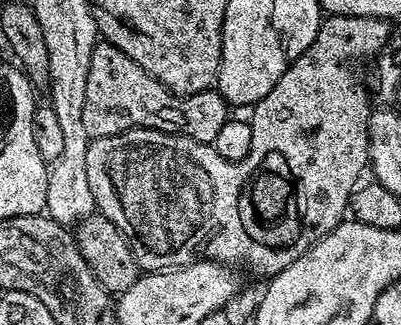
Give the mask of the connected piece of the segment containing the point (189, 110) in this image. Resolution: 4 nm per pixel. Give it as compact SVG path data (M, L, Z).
M100 42L92 50L88 86L84 89L84 130L92 138L124 134L133 128L155 128L185 134L201 144L213 144L216 133L228 118L226 111L227 102L217 90L177 96L115 44Z

